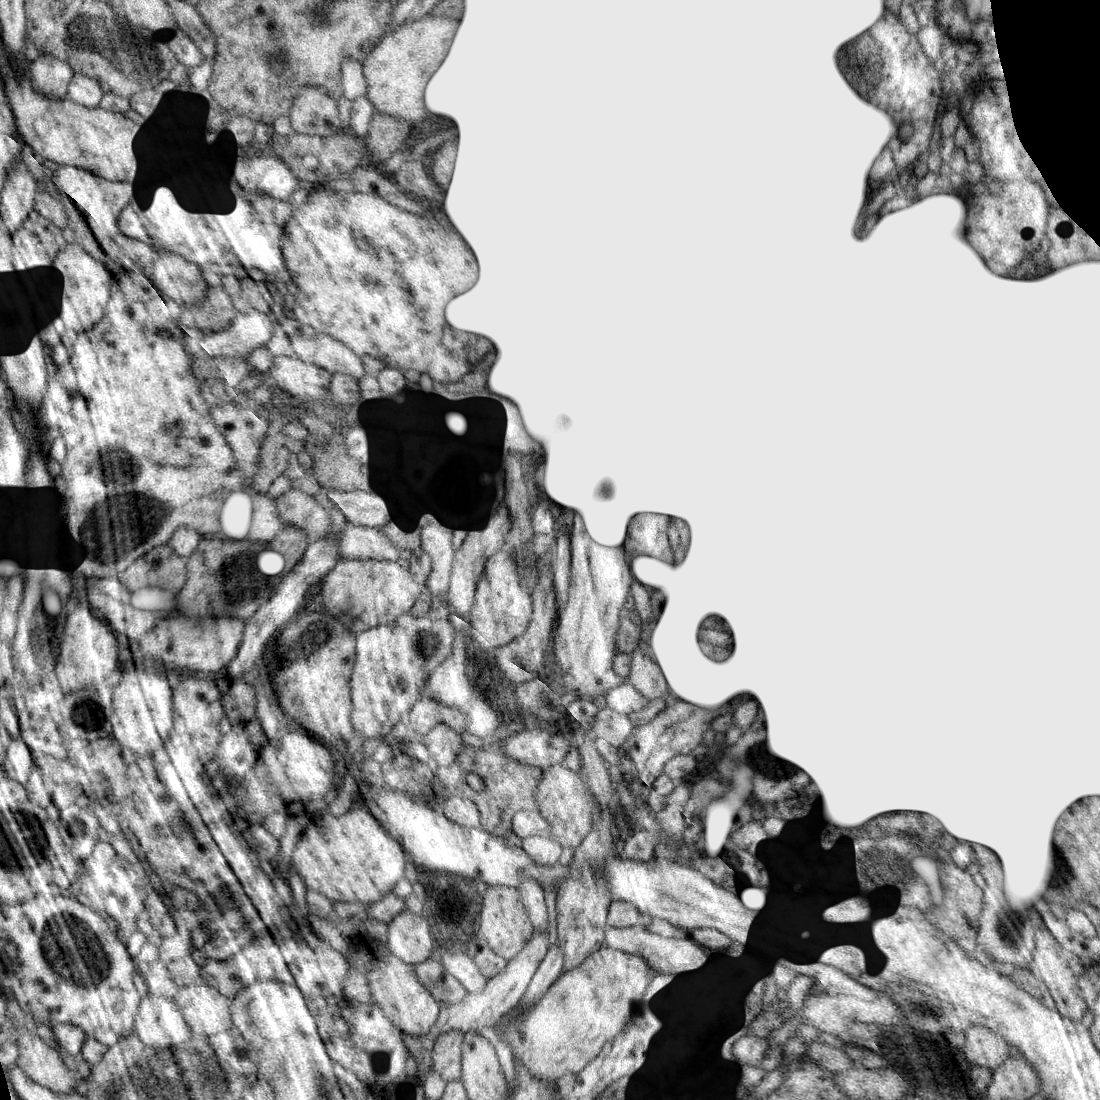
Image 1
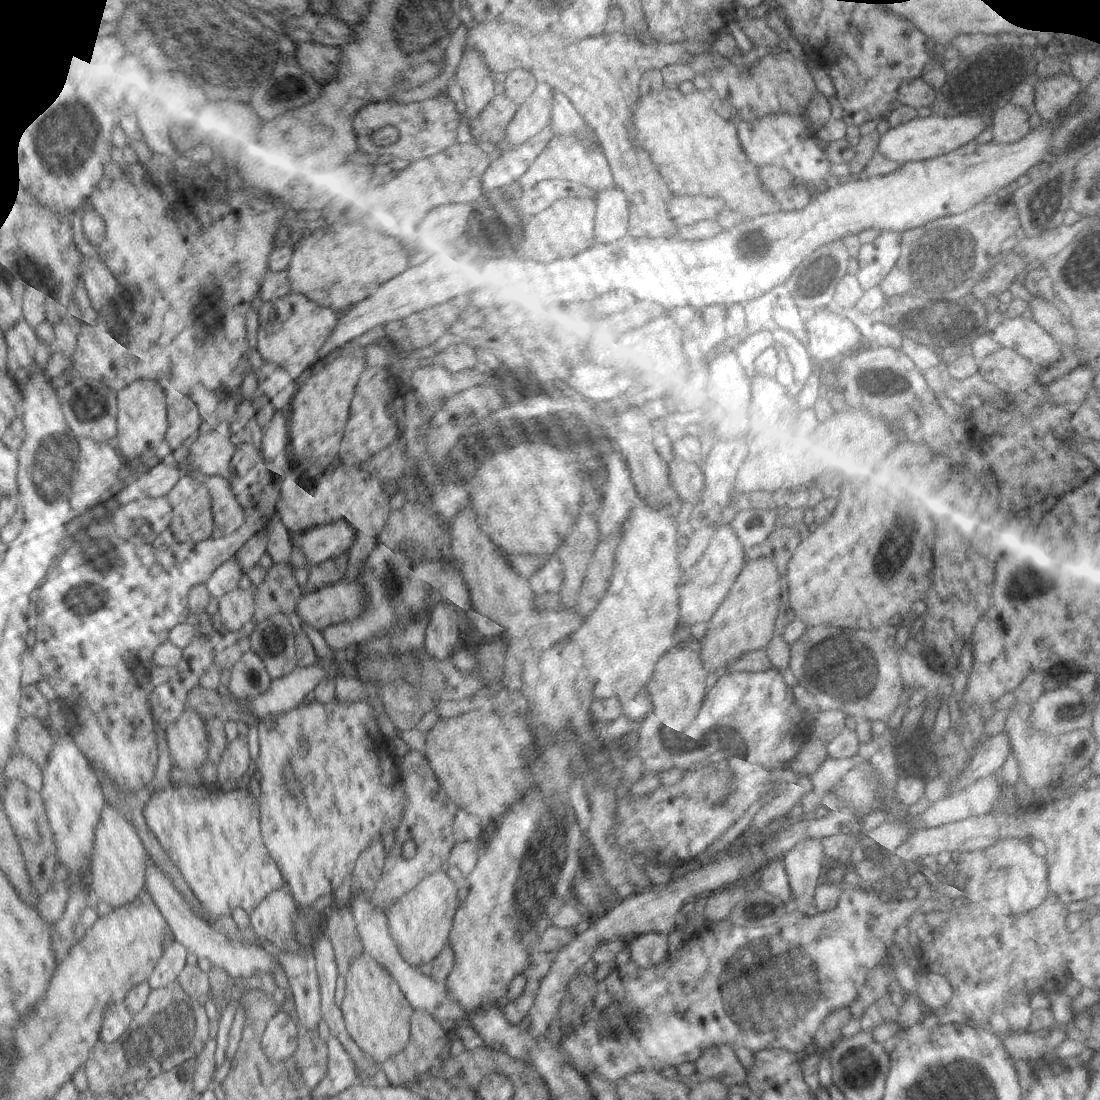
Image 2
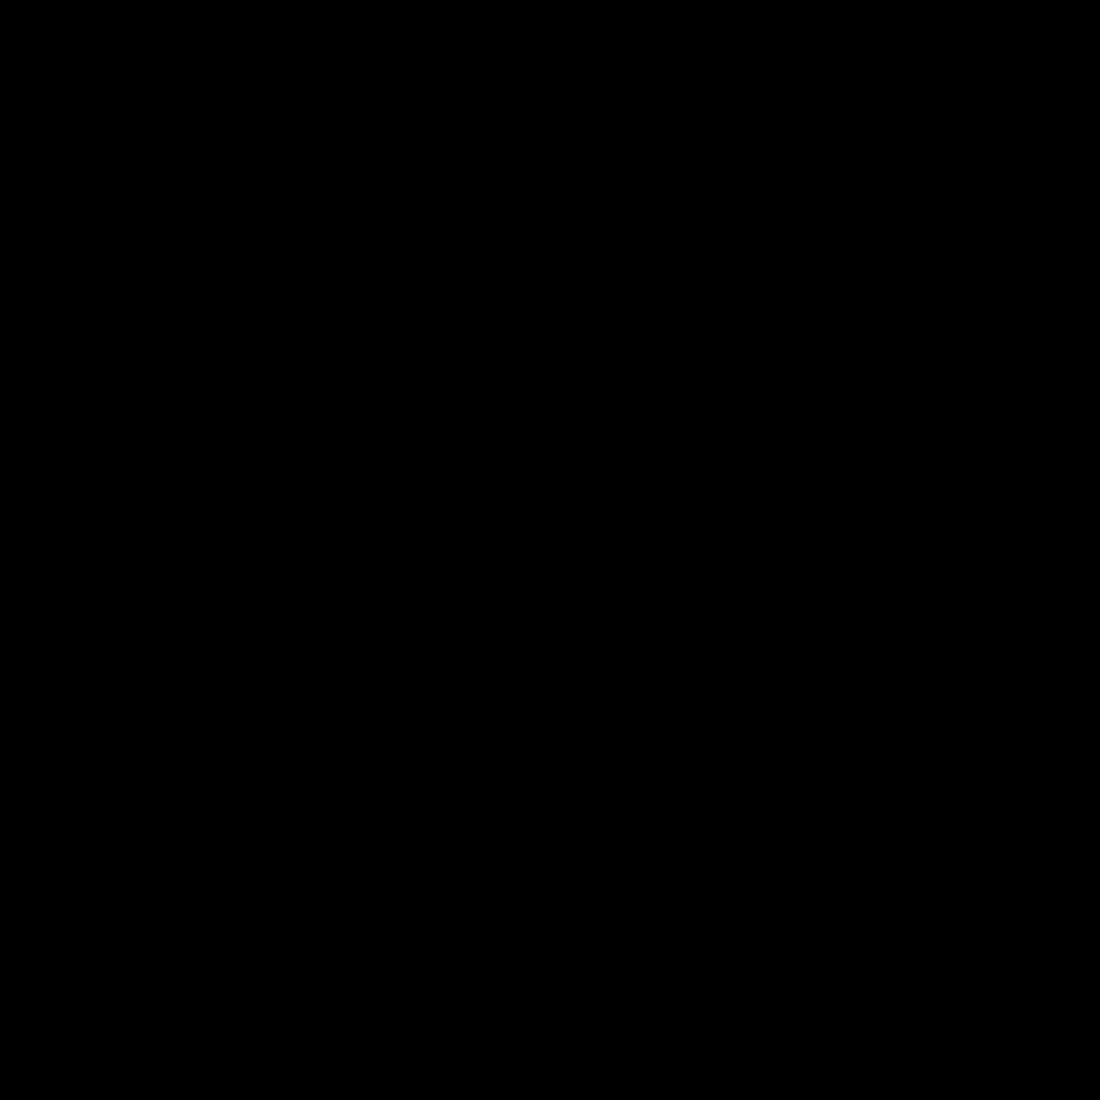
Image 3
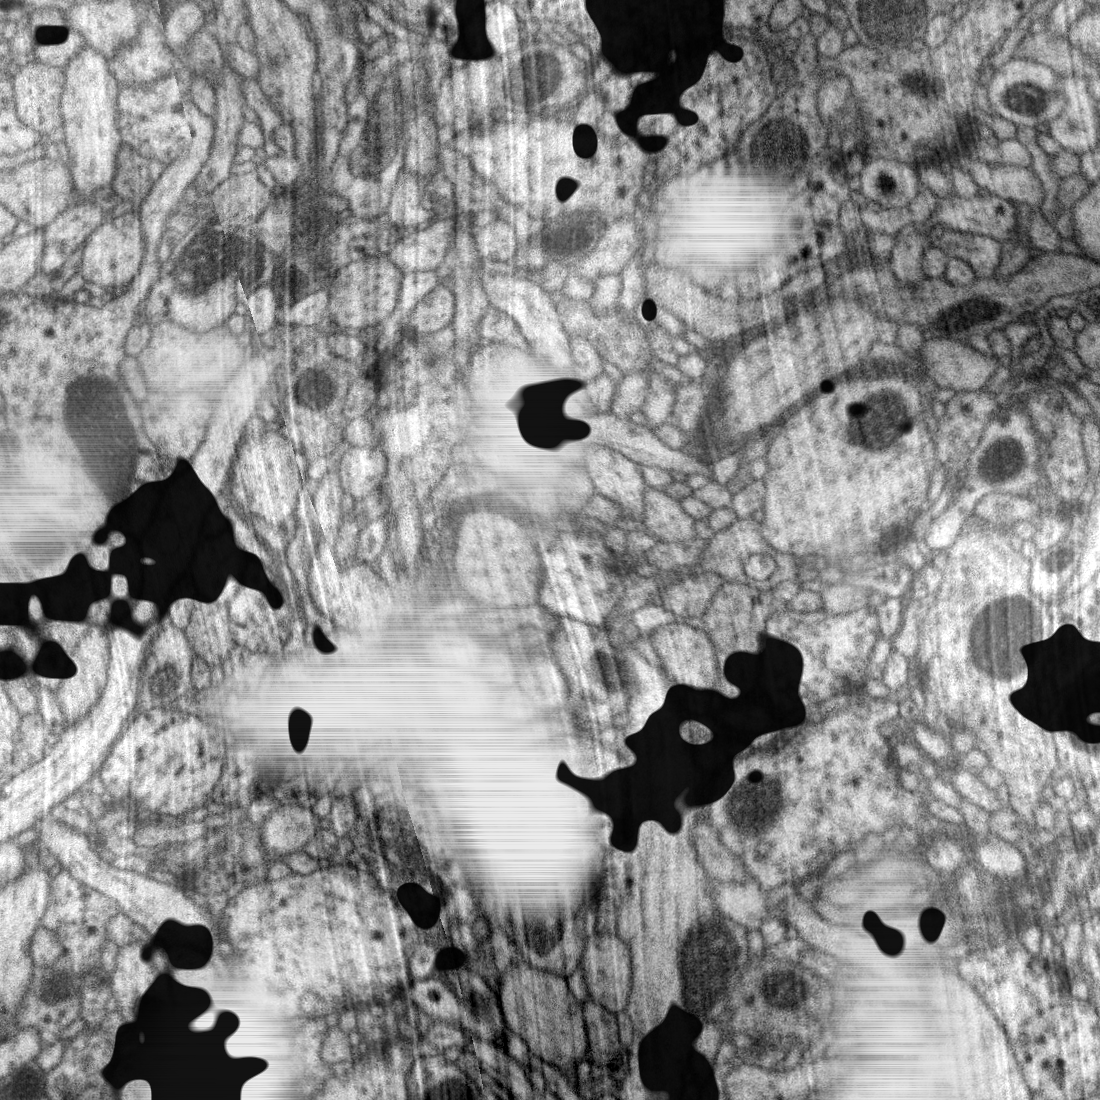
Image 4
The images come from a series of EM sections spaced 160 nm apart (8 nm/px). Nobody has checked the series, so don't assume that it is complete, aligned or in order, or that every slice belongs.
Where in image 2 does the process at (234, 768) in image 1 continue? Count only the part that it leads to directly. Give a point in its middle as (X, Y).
(270, 381)

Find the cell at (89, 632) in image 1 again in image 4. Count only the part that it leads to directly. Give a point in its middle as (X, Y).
(85, 679)

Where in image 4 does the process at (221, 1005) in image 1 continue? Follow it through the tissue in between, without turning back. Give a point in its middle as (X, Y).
(7, 271)

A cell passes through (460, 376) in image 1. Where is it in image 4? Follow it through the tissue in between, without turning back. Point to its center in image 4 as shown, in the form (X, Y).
(399, 834)

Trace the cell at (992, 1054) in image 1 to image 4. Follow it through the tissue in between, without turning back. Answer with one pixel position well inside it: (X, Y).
(790, 7)

